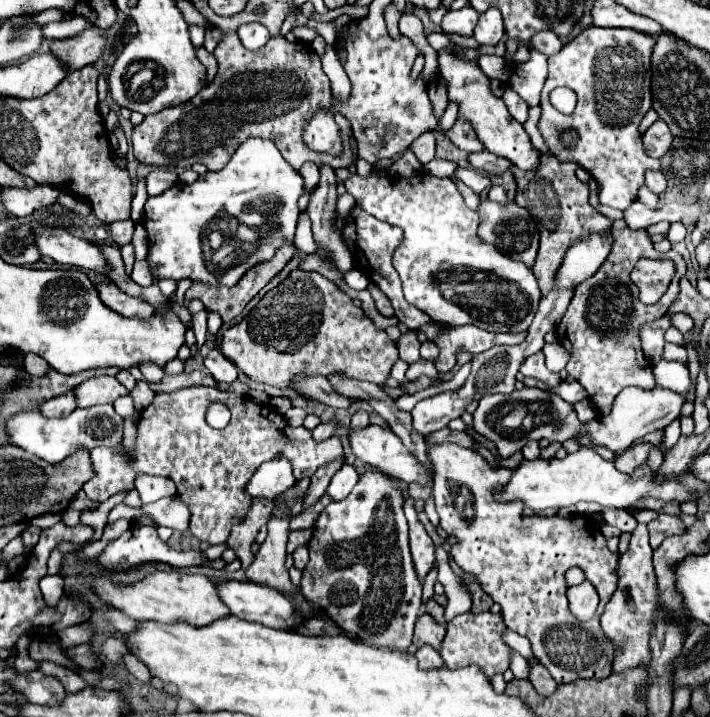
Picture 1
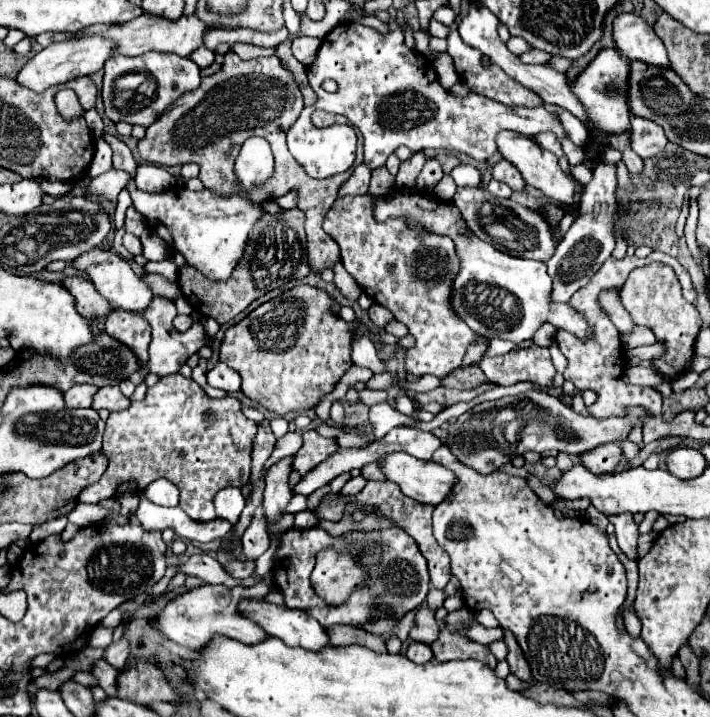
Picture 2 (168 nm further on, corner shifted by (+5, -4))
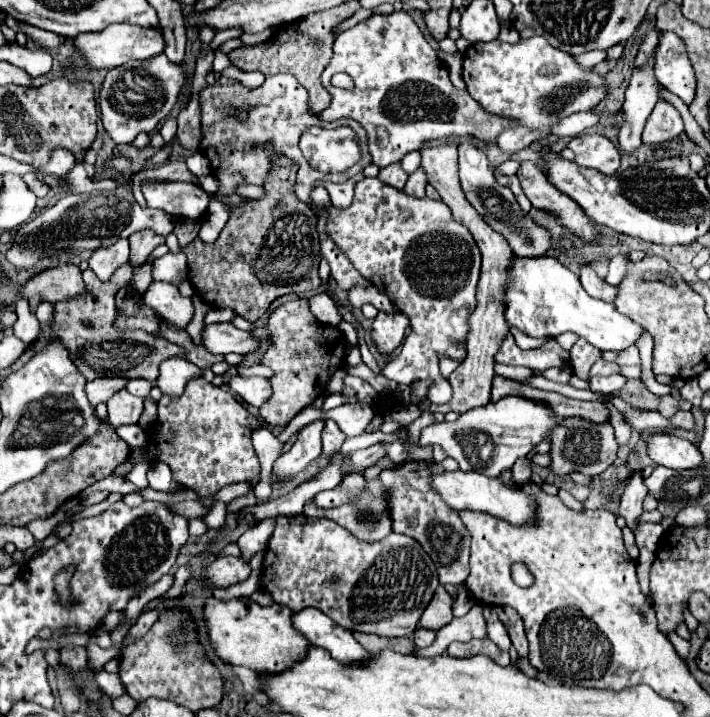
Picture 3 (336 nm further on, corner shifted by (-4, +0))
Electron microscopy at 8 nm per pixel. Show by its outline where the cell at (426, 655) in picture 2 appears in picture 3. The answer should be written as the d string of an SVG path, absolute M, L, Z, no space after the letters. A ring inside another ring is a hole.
M418 628L418 630L414 632L414 644L416 644L418 648L426 648L426 646L430 646L430 644L434 642L434 636L436 636L436 632Z

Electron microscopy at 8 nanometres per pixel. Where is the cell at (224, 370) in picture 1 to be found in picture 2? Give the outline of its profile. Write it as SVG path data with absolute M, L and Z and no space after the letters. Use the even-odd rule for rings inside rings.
M217 362L215 368L207 372L207 382L213 388L221 388L225 392L237 392L241 388L241 378L235 370L231 370L227 364Z

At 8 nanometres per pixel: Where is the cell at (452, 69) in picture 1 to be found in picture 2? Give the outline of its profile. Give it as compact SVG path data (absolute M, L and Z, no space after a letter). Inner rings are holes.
M501 130L497 134L497 150L499 154L503 154L505 160L509 160L513 166L517 166L517 170L521 172L523 180L529 186L535 186L537 190L541 190L545 196L549 196L553 202L559 204L571 204L573 202L573 192L577 190L577 182L573 178L569 178L557 164L557 156L539 148L537 142L533 138L523 138L521 134L509 132L509 130Z

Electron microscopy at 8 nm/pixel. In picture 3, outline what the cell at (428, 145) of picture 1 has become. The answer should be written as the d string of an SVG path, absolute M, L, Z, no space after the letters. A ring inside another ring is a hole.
M418 168L414 174L410 174L410 178L408 178L408 182L406 182L406 186L402 190L408 196L424 198L424 188L426 188L426 176L424 176L424 170Z

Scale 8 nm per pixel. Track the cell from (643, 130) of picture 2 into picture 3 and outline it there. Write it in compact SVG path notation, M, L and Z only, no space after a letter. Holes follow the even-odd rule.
M658 100L642 134L642 142L666 142L684 130L680 112L666 100Z

